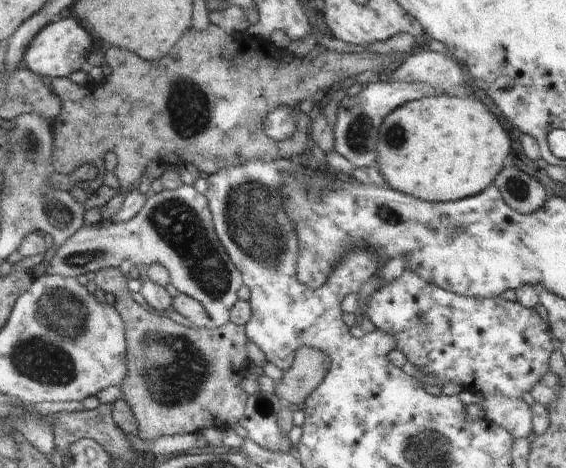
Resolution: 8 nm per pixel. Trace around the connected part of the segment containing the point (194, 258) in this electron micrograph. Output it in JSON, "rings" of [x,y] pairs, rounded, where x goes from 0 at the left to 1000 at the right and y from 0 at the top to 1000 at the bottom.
{"rings":[[[325,393],[309,406],[269,408],[260,419],[253,447],[224,472],[200,476],[194,470],[178,470],[164,481],[150,479],[136,498],[125,502],[125,511],[115,524],[108,524],[104,532],[95,530],[80,556],[87,558],[83,562],[87,585],[138,594],[150,583],[171,583],[178,575],[212,571],[221,551],[228,551],[237,571],[240,564],[260,571],[270,562],[286,566],[299,581],[300,605],[306,613],[314,618],[316,626],[348,641],[380,694],[398,694],[406,686],[408,658],[420,641],[419,624],[429,611],[426,583],[408,562],[405,545],[398,541],[383,506],[366,421],[355,417],[341,397]]]}

